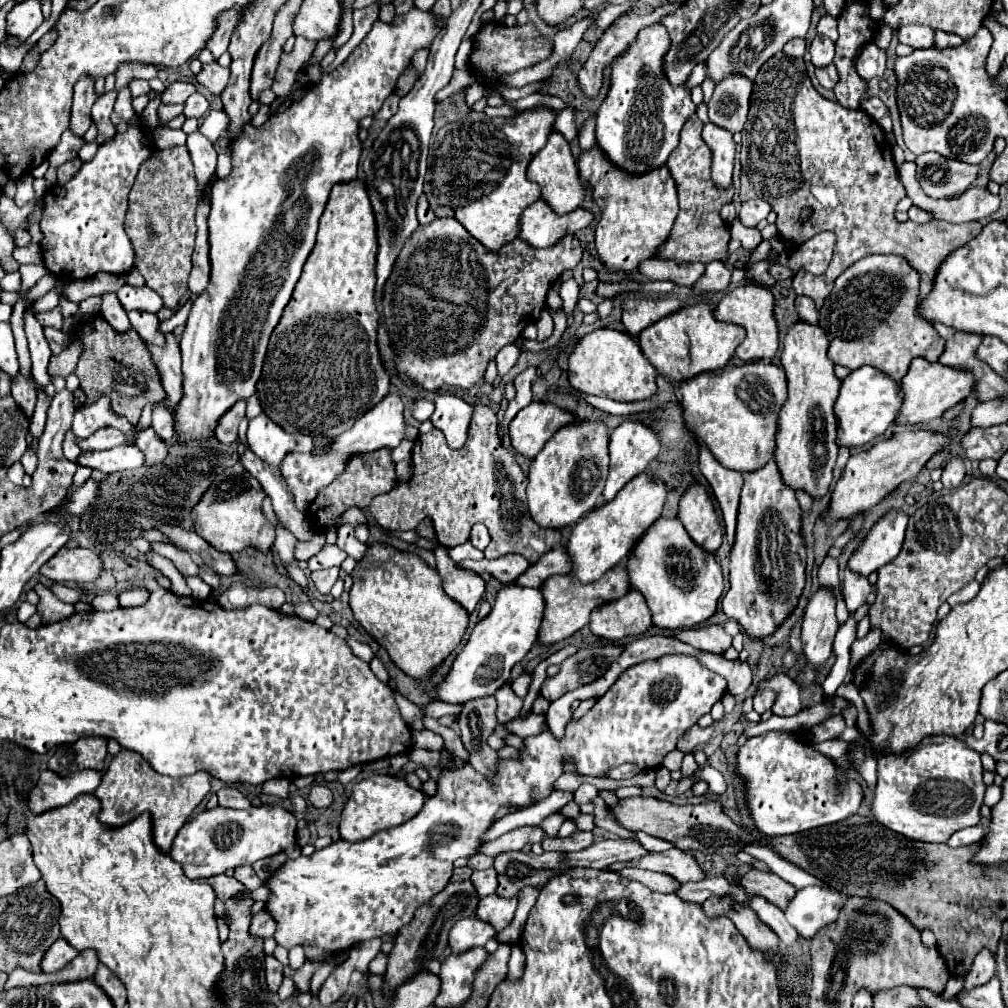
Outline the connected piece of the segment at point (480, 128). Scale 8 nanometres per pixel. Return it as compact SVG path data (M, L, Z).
M539 104L511 118L487 118L483 112L469 112L467 118L445 124L437 132L429 152L429 174L425 178L425 196L435 216L451 216L459 220L471 236L491 252L499 252L505 244L519 238L523 210L541 198L541 188L525 176L527 164L545 146L549 132L553 132L555 118L557 112L551 106Z

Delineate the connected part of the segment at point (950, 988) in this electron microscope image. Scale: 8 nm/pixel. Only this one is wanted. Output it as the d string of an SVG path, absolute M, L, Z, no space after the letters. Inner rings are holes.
M953 976L953 978L949 978L949 982L947 982L947 986L945 986L945 992L943 992L943 998L953 998L955 994L959 994L959 990L963 990L963 978L957 978L957 976Z

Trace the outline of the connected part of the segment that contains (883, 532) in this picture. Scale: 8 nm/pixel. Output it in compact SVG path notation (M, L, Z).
M889 510L881 520L877 520L859 548L851 554L851 570L869 576L871 572L891 562L903 546L907 520L909 516L903 510Z

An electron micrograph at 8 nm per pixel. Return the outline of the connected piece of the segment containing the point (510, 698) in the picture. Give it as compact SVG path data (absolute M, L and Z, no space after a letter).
M503 684L497 692L495 692L495 698L497 698L497 720L501 724L513 720L519 716L521 708L523 708L523 698L519 698L513 690L511 690L511 684Z

